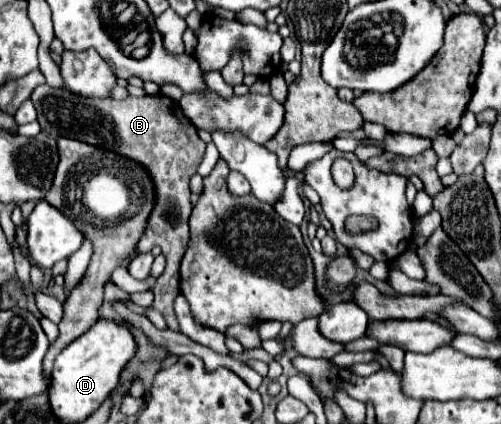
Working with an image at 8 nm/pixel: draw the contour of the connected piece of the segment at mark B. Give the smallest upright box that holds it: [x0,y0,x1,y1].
[31,84,207,330]

